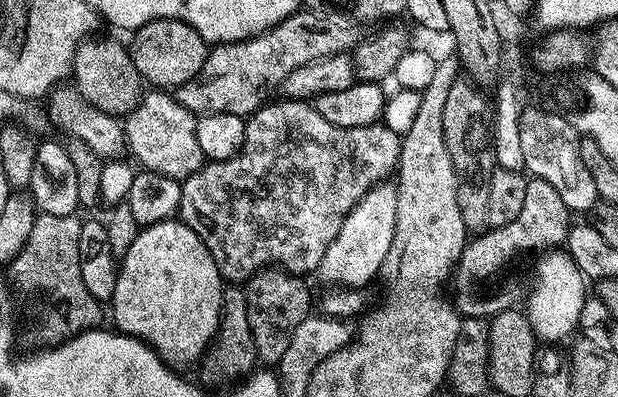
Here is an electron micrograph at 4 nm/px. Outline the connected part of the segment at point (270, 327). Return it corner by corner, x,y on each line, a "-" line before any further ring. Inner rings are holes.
266,268
254,274
244,283
247,300
247,320
251,324
251,336
255,336
255,352
265,364
280,364
291,336
305,318
310,317
309,286
304,277
280,268

